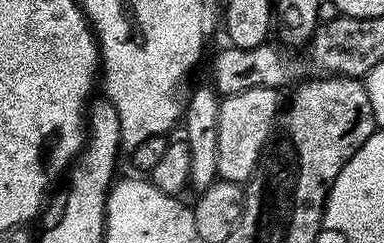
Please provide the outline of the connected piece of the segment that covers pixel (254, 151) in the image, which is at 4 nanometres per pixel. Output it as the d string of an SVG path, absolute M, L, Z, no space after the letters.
M254 87L253 89L245 89L245 93L237 93L236 95L228 95L219 104L219 116L217 117L217 169L219 170L218 178L228 179L240 185L246 184L248 180L254 176L255 169L259 165L259 156L263 154L263 148L267 146L272 134L273 128L277 123L277 116L281 111L281 103L279 107L280 92L273 87Z

